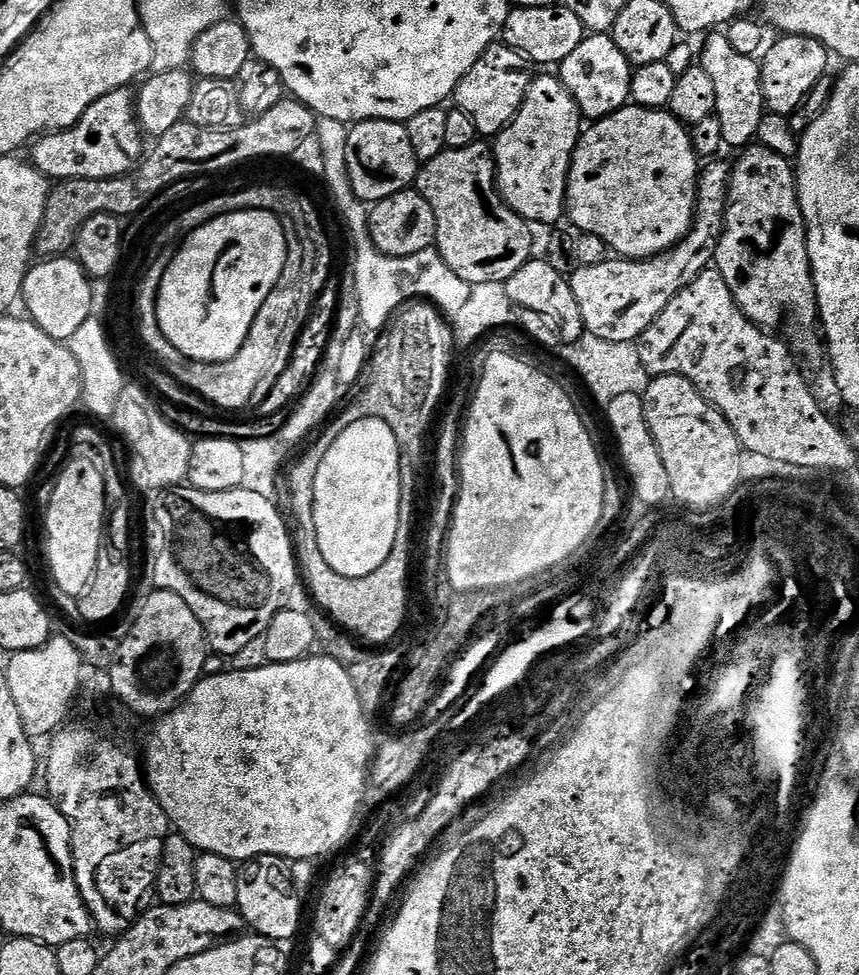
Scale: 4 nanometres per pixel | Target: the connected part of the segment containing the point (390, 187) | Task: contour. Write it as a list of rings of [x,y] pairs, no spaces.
[[[361,120],[351,125],[349,134],[349,174],[352,177],[353,190],[357,198],[365,202],[385,200],[417,183],[422,161],[414,148],[414,142],[408,133],[407,123],[398,120]]]

